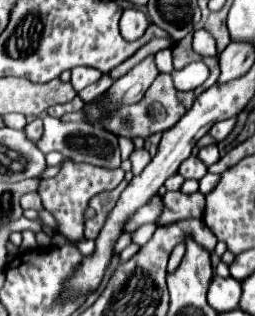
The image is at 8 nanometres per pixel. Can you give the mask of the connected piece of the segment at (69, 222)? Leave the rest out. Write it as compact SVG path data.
M64 162L64 166L60 168L58 176L54 178L44 178L38 186L38 194L42 198L42 206L58 220L60 224L60 232L64 236L68 236L70 240L82 238L82 230L84 230L84 210L88 206L88 200L104 190L114 190L124 178L124 170L116 168L98 168L94 164L76 164L76 162Z

